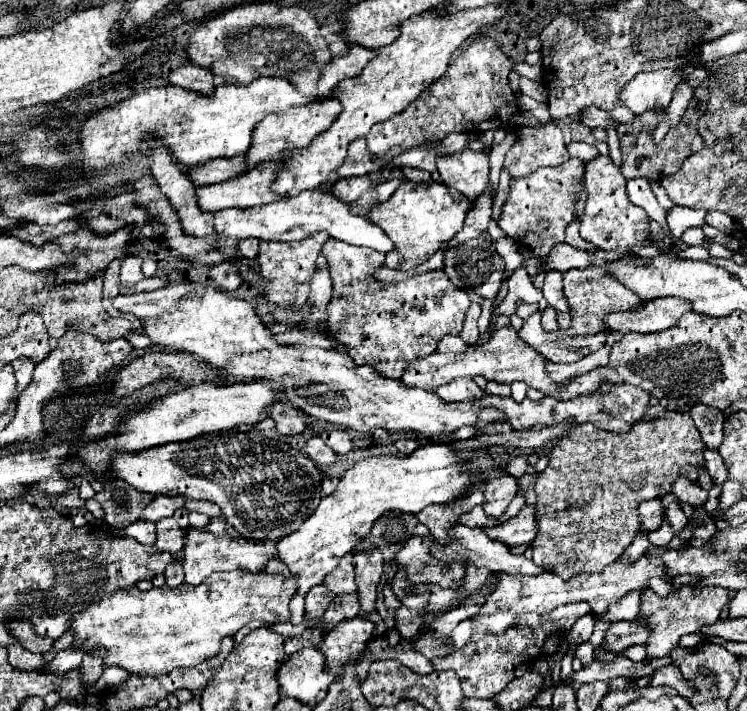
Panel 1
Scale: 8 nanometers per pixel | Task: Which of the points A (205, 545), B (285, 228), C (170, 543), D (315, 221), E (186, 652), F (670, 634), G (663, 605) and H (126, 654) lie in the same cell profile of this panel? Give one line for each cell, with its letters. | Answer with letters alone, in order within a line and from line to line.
A
B D
C
E H
F G

